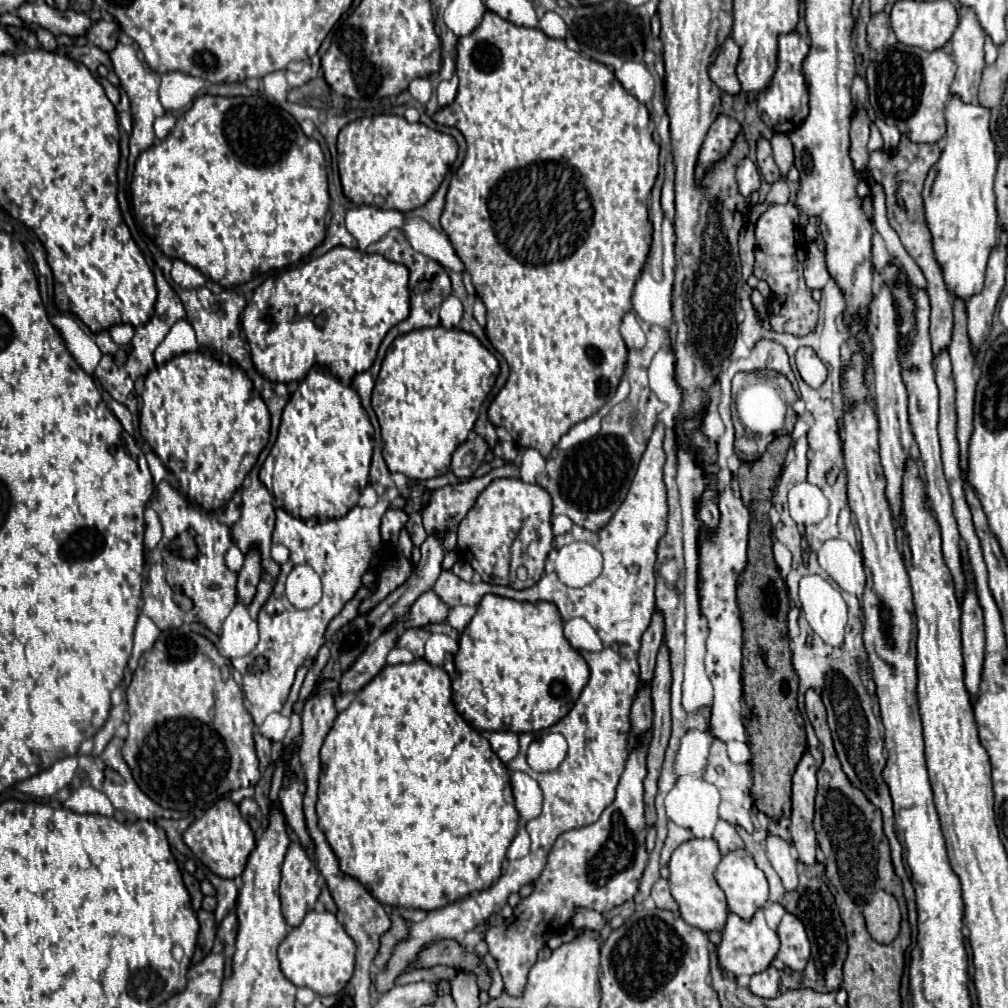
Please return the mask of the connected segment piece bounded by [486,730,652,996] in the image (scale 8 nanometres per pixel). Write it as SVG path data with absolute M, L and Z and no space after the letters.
M646 730L642 736L636 738L636 742L630 750L626 768L620 776L614 802L600 814L600 818L594 824L574 828L574 830L560 834L558 840L554 842L550 854L548 854L548 864L544 868L544 872L534 882L532 894L528 898L524 898L514 908L514 914L510 920L506 920L498 928L486 930L486 942L488 942L490 954L498 964L498 970L504 978L504 988L508 994L512 994L512 996L522 994L528 970L534 966L538 950L546 944L544 936L550 930L552 920L570 920L576 906L584 906L584 908L590 908L596 912L610 912L616 906L620 906L622 902L634 898L634 894L638 892L638 880L640 880L640 876L646 868L646 862L648 862L648 852L646 852L646 844L644 844L646 822L644 822L644 800L642 800L644 788L642 788L642 782L646 778L646 750L648 750L650 740L652 740L652 730Z

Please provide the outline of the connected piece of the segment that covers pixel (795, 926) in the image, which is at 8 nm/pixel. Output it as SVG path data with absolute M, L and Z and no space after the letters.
M786 912L778 924L780 950L778 958L792 970L804 970L810 958L810 942L804 930L804 924L790 912Z

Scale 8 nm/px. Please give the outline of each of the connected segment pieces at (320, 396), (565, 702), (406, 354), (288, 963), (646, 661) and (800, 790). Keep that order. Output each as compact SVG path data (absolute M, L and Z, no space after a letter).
M312 366L284 408L278 438L260 480L294 518L342 518L368 486L374 428L354 388L340 384L326 366Z
M486 594L476 614L460 634L460 650L454 656L458 678L452 682L452 700L462 718L480 732L510 730L516 734L538 732L556 724L588 682L588 664L562 634L562 616L552 602L516 602L512 598Z
M434 326L434 328L420 328L420 330L412 330L408 334L402 334L398 336L388 352L386 352L386 358L382 362L382 368L380 368L380 374L376 378L376 386L374 386L374 392L372 392L372 408L378 416L378 422L380 422L380 430L382 430L382 440L384 440L384 460L388 464L388 470L390 472L402 472L404 476L408 476L410 480L416 480L416 482L424 482L428 478L434 478L434 476L442 476L450 470L450 456L452 452L456 450L456 446L460 446L460 442L464 442L464 438L468 438L468 432L474 428L474 422L478 418L478 412L480 412L480 406L482 402L486 400L488 392L492 390L494 382L496 382L496 376L500 374L500 366L498 366L498 360L496 356L486 350L480 340L470 334L470 332L464 332L464 330L458 330L458 328L444 328L444 326Z
M308 912L304 922L294 928L278 948L278 958L282 972L296 986L306 986L320 996L338 994L354 972L354 952L356 946L346 934L344 926L332 912Z
M654 610L650 626L642 634L642 646L640 646L640 658L638 658L642 684L650 682L650 678L654 674L656 654L658 654L658 648L660 648L662 640L664 640L664 618L662 618L660 610Z
M806 750L792 776L792 842L798 848L798 858L804 864L816 862L816 834L812 828L814 818L814 796L816 796L816 764L812 754Z

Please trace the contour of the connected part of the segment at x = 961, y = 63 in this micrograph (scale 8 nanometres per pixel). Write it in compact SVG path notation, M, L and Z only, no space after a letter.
M972 10L960 14L960 24L952 36L952 60L958 66L950 92L962 102L974 102L984 68L984 30L976 26Z

